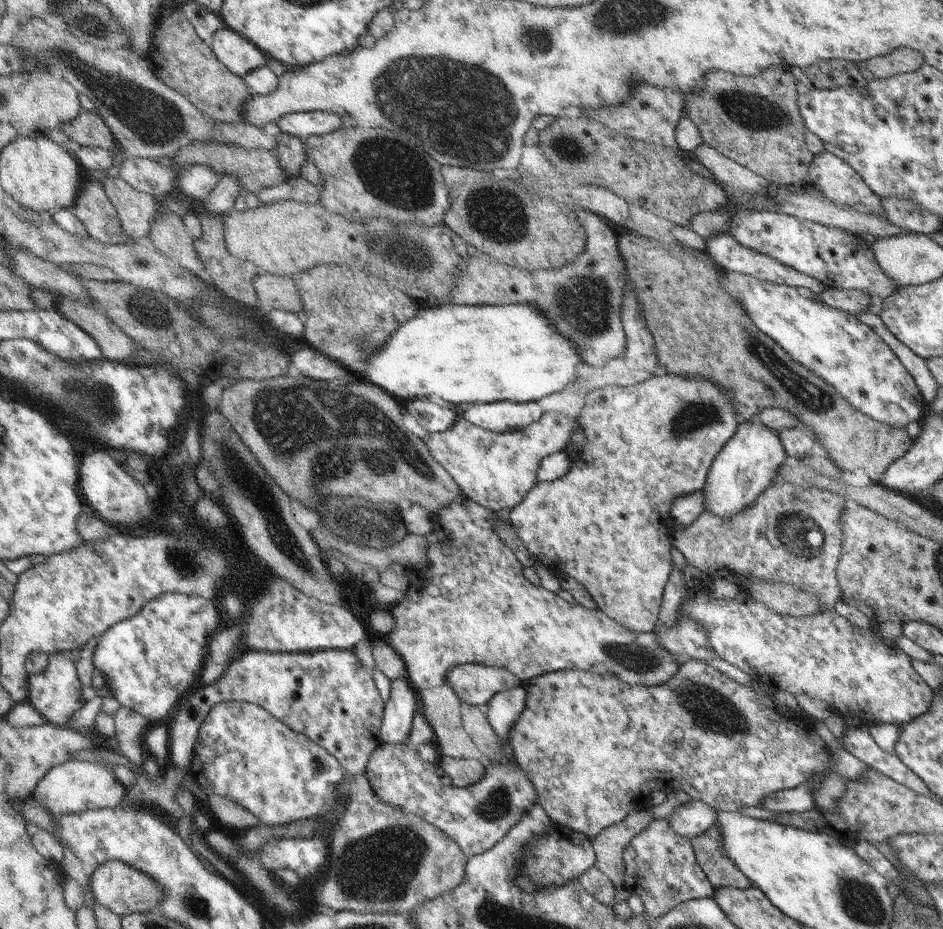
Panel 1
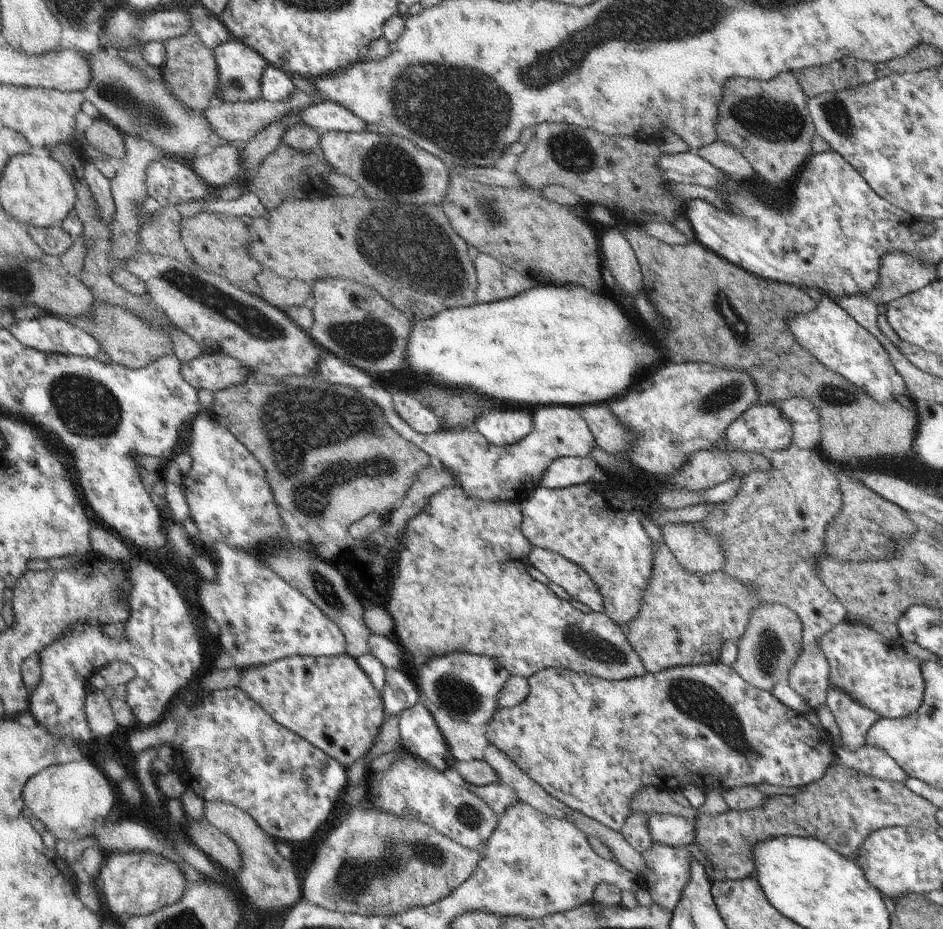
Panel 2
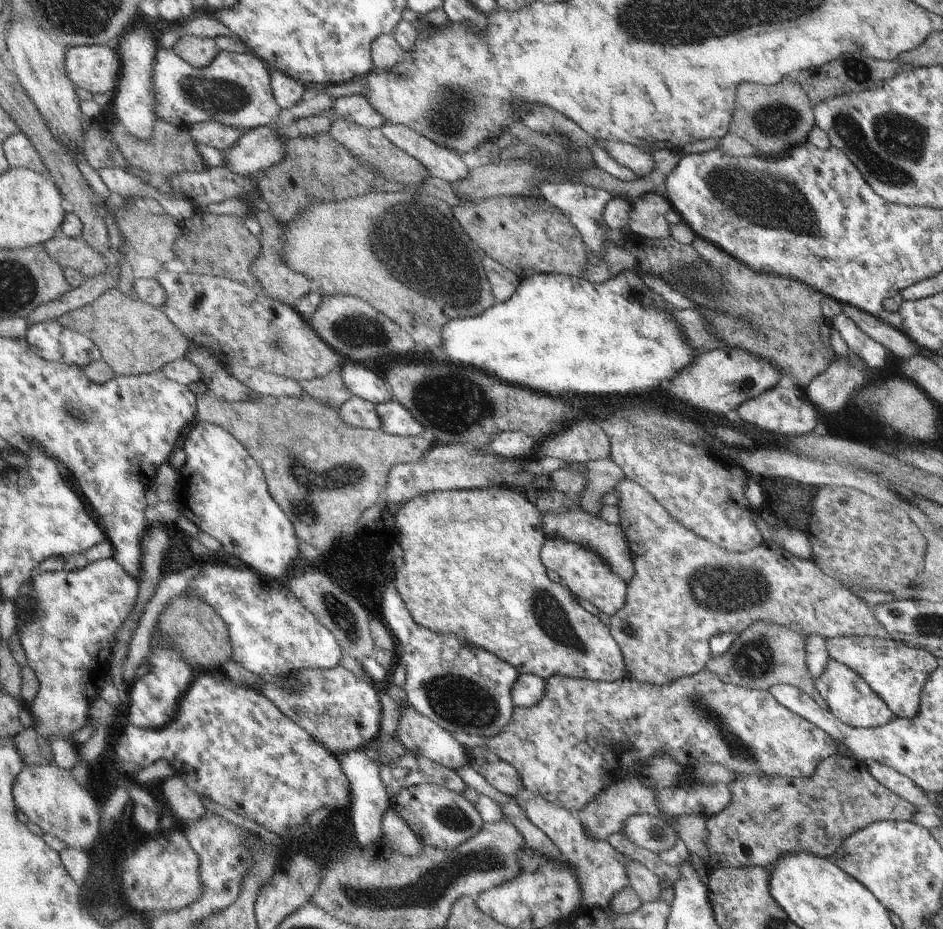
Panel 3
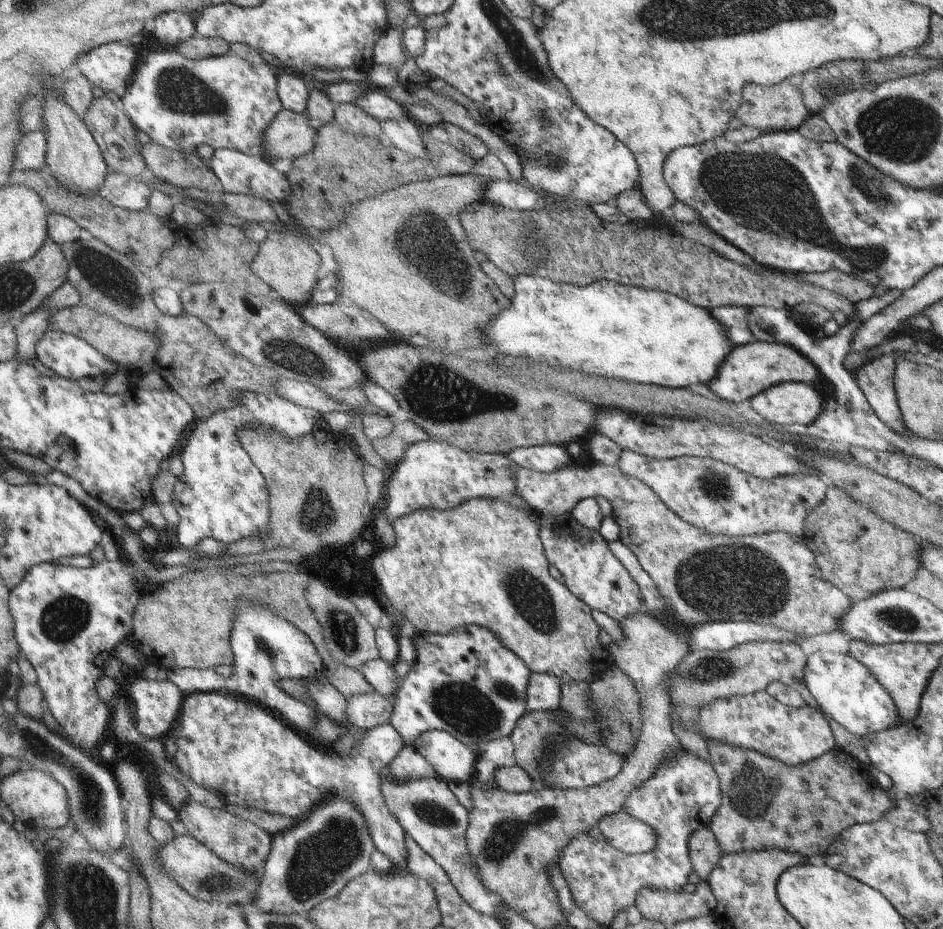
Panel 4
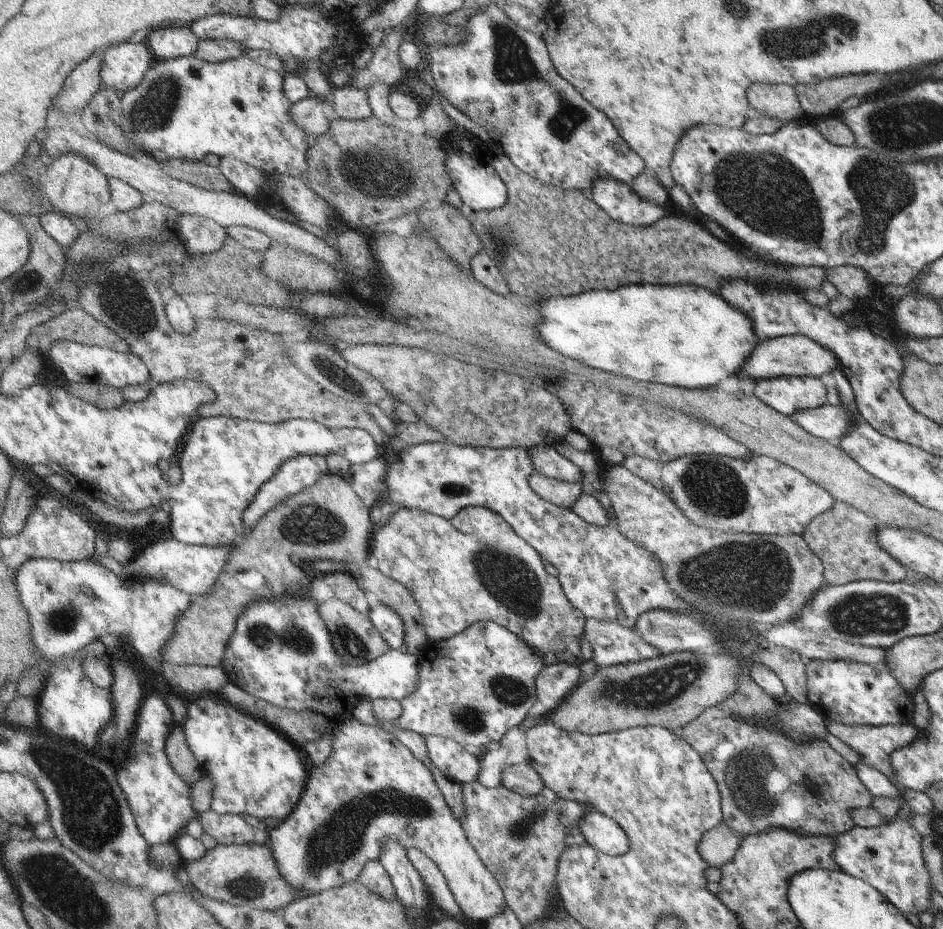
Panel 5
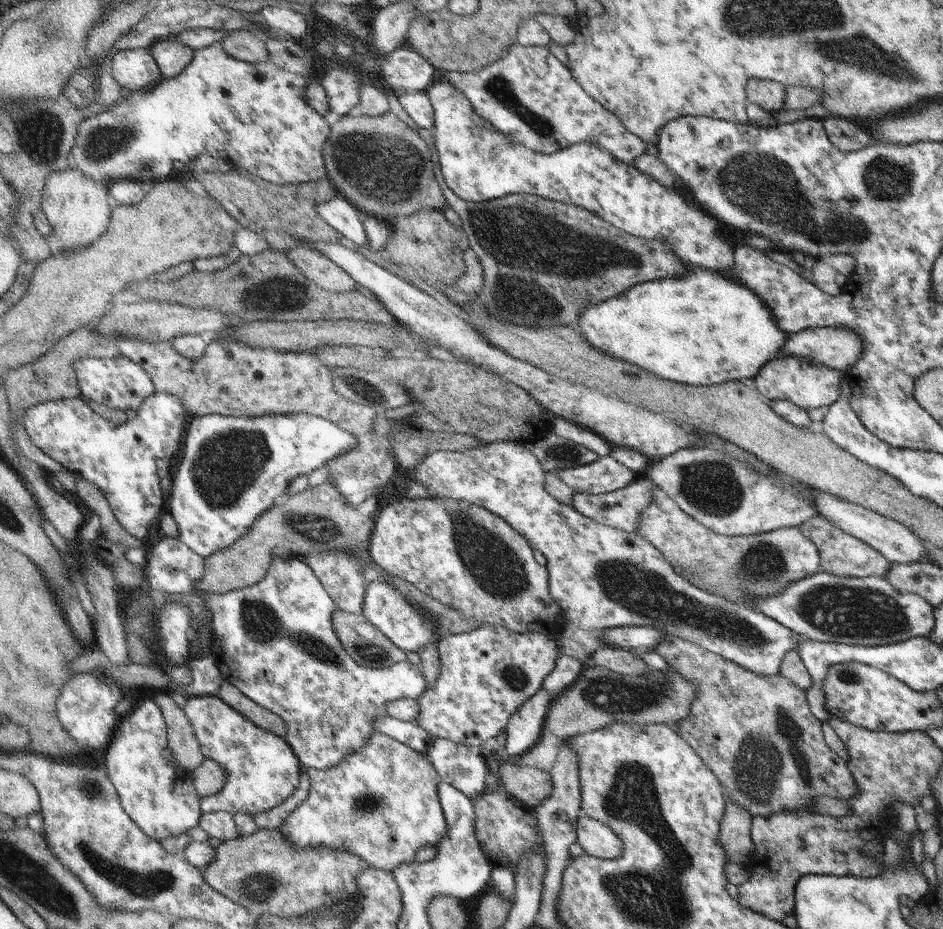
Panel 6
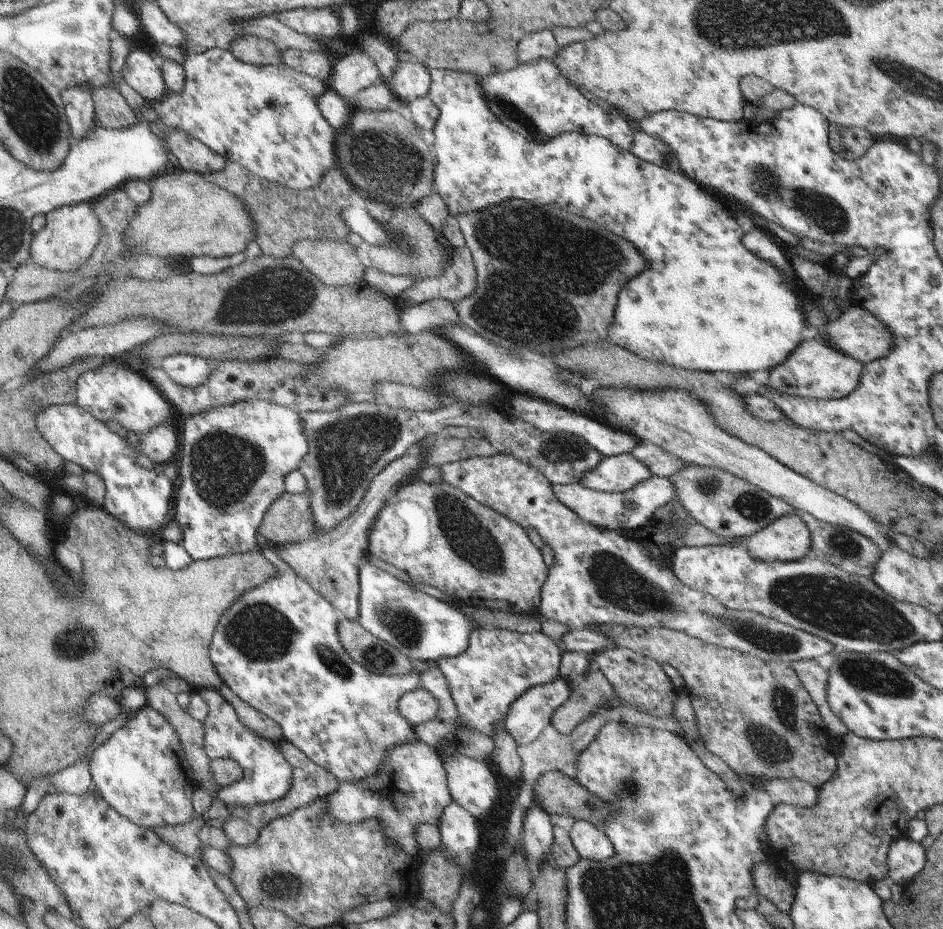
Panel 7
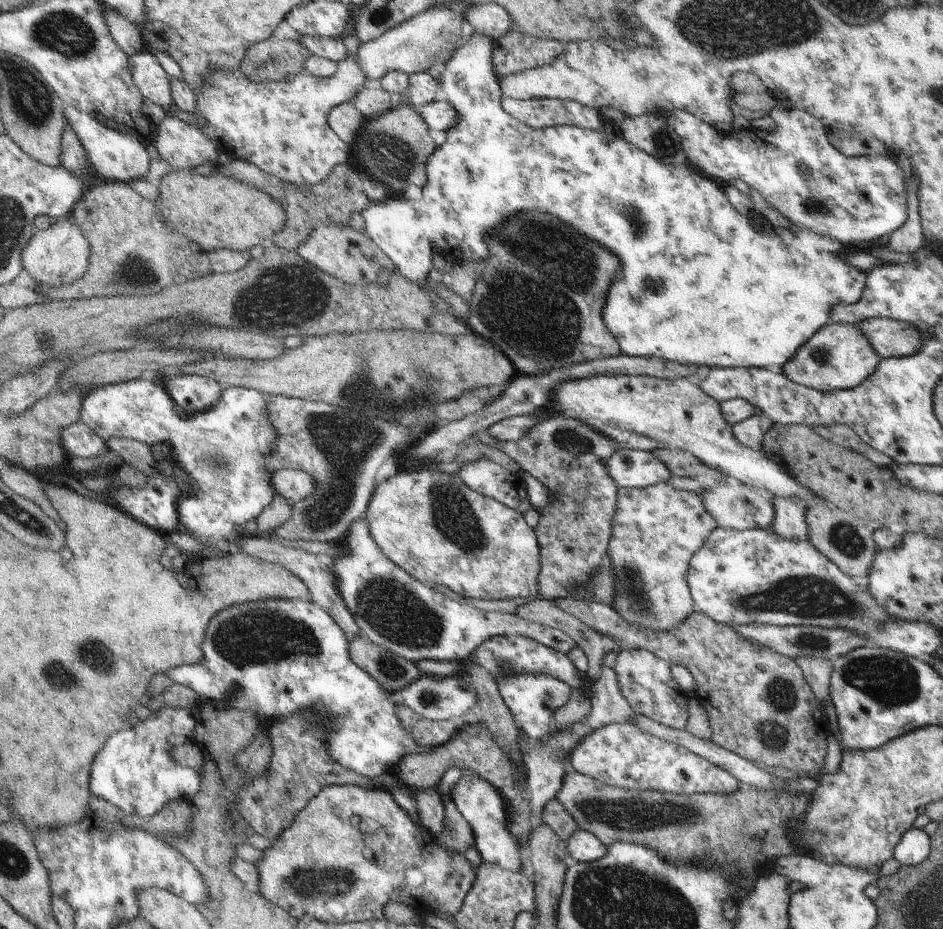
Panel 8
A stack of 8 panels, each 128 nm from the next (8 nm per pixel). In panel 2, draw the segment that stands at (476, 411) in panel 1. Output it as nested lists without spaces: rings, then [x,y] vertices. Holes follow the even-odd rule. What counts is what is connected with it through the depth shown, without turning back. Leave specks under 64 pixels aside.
[[[517,405],[489,410],[481,414],[473,424],[473,429],[493,446],[515,444],[525,438],[531,428],[531,414]]]

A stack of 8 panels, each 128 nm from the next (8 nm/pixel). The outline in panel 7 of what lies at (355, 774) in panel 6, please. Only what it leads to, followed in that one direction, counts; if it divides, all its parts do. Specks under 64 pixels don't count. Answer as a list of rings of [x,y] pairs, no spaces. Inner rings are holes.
[[[419,740],[412,745],[392,746],[373,777],[340,783],[341,788],[325,798],[330,818],[349,824],[375,819],[382,826],[386,841],[411,856],[418,851],[416,824],[437,825],[444,808],[452,802],[444,765],[433,747]]]

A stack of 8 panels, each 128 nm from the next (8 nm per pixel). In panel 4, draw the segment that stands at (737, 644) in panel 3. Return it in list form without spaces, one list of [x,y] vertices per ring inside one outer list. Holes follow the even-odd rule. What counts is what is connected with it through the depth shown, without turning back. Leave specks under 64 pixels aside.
[[[757,640],[757,642],[745,642],[719,652],[693,648],[688,658],[677,668],[677,672],[669,676],[669,692],[672,693],[673,704],[669,720],[673,733],[689,754],[695,754],[697,758],[711,765],[709,754],[707,754],[707,744],[695,732],[697,730],[697,724],[695,724],[697,708],[701,708],[703,702],[709,704],[709,702],[713,703],[715,700],[729,698],[733,695],[764,691],[772,682],[780,682],[796,689],[804,697],[805,703],[811,704],[809,707],[815,708],[829,722],[829,716],[825,716],[825,712],[813,700],[808,686],[804,683],[807,660],[807,654],[793,640]]]

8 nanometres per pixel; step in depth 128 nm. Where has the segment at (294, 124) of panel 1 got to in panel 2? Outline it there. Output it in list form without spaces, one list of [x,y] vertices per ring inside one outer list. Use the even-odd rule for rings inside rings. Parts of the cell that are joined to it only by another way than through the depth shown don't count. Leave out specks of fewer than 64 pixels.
[[[331,100],[320,101],[301,110],[297,115],[297,120],[317,130],[321,135],[327,132],[363,131],[365,128],[365,122],[359,120],[355,114],[351,114],[349,108]]]

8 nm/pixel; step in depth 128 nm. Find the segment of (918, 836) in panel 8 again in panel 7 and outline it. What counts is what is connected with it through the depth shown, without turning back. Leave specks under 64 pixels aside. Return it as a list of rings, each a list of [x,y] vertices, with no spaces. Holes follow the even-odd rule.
[[[908,836],[895,840],[886,854],[887,875],[899,886],[907,884],[925,866],[925,852]]]

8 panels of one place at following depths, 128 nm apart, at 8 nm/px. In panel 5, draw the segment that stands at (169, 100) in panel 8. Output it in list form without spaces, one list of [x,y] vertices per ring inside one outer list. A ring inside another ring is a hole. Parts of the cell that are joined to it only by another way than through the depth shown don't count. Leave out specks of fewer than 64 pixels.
[[[139,42],[121,43],[105,49],[101,58],[101,80],[104,86],[124,92],[137,88],[152,68],[155,57]]]

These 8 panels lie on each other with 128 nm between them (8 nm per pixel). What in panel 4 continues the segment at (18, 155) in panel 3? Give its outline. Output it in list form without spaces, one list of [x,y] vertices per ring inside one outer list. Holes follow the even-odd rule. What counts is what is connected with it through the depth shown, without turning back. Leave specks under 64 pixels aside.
[[[31,131],[27,133],[17,147],[17,167],[32,171],[40,171],[47,166],[48,132]]]

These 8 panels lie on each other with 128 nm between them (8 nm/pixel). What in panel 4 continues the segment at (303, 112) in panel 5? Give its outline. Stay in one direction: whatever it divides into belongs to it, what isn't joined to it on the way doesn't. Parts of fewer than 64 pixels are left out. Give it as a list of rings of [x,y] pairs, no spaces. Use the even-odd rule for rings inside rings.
[[[281,110],[277,119],[265,130],[265,144],[261,144],[265,152],[261,158],[273,168],[276,161],[295,161],[308,155],[317,144],[317,129],[318,125],[307,118],[306,112],[299,114],[293,110]]]

